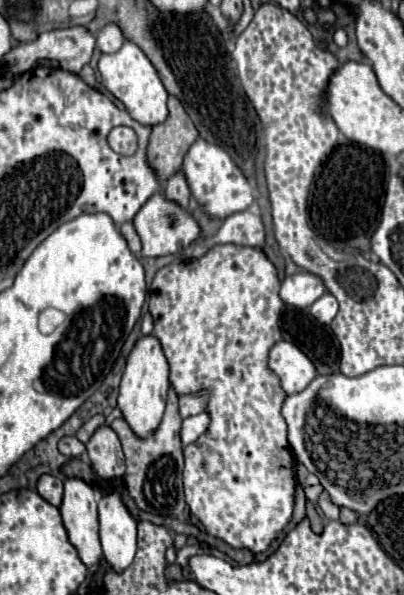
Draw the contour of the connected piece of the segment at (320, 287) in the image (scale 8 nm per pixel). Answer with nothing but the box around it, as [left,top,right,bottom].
[280,271,326,309]

